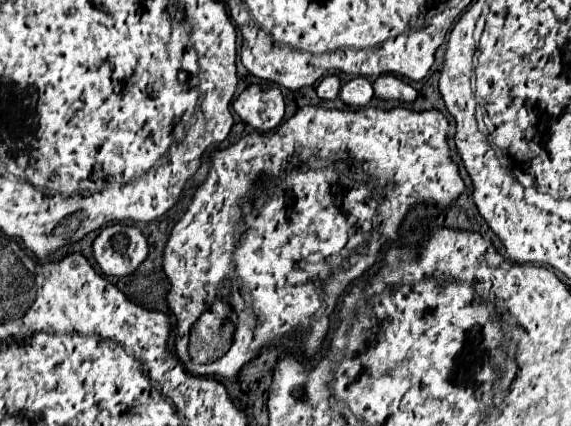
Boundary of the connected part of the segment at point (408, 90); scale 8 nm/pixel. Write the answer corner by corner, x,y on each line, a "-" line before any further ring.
381,75
373,83
375,97
385,99
385,101
397,101
397,103
413,103
417,99
417,91
401,81
395,75

